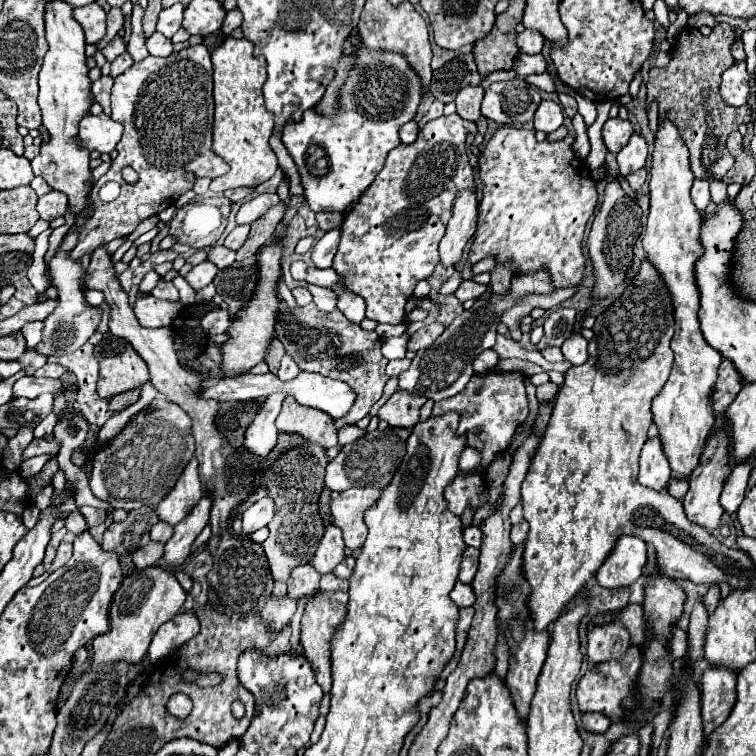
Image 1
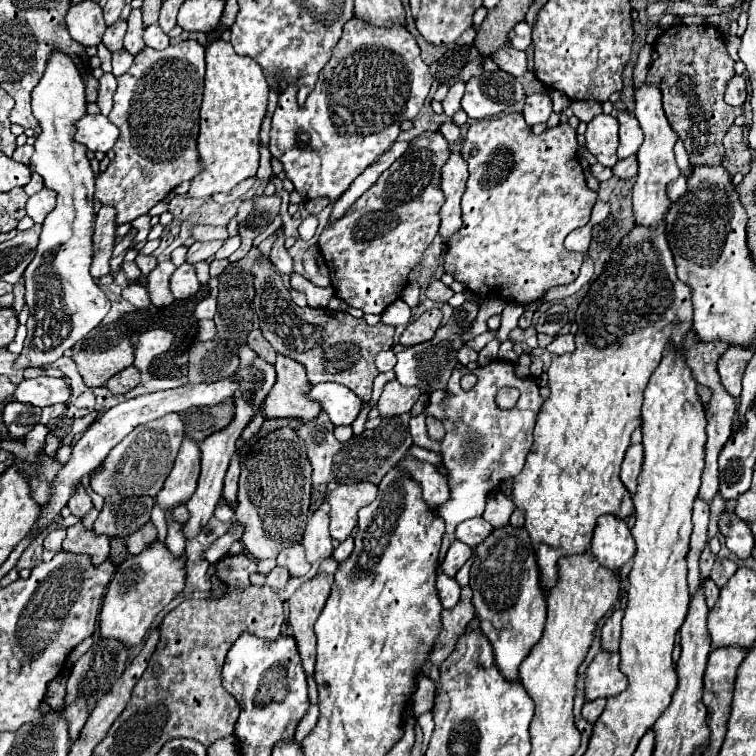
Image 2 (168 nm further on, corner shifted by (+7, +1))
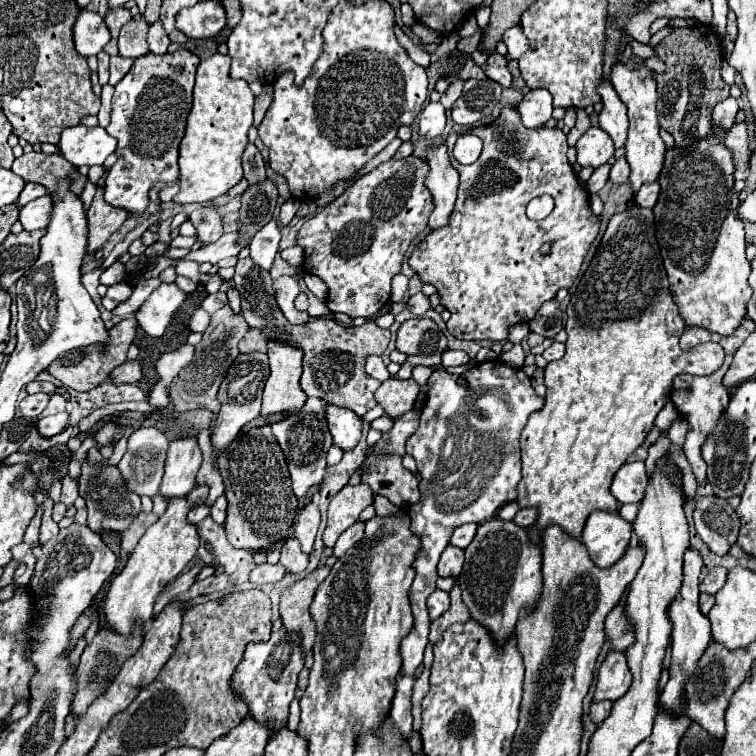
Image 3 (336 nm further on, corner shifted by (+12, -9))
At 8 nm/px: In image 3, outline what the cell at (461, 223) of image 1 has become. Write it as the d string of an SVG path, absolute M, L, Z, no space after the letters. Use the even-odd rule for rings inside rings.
M446 144L426 146L426 162L430 166L430 172L424 180L424 186L430 190L432 202L434 202L434 210L430 214L428 226L436 230L448 224L448 218L456 202L456 190L458 190L460 178L456 170L450 166Z

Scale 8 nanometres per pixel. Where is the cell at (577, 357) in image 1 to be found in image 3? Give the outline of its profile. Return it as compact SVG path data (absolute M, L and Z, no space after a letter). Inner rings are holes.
M552 342L552 344L542 352L542 356L544 356L548 362L560 360L560 358L564 356L564 344L562 344L562 342Z

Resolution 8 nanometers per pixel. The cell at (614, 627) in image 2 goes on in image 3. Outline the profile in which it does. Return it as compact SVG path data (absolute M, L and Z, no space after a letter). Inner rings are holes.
M618 604L606 618L606 636L614 650L624 652L634 642L634 626L626 618L626 606Z

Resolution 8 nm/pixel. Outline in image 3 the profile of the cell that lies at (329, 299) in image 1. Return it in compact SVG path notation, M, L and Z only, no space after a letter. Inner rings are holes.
M296 270L294 276L280 276L274 280L274 292L276 292L276 302L278 308L284 312L284 316L294 322L294 324L302 324L308 320L306 312L298 312L294 308L294 300L300 294L300 278L302 274Z

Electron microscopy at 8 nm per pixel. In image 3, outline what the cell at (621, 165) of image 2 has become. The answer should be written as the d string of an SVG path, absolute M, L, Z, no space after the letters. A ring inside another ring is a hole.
M618 158L612 168L610 168L610 182L628 182L630 176L630 166L626 162L626 158Z

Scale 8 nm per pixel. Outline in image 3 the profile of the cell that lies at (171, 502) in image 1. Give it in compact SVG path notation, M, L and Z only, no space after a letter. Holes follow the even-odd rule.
M196 438L172 440L166 450L166 472L160 494L166 498L186 496L196 486L196 472L202 464L202 452Z

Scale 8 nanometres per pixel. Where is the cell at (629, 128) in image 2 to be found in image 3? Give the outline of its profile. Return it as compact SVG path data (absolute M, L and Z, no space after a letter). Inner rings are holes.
M604 78L596 92L602 98L602 112L598 114L598 124L600 128L612 138L614 146L620 148L626 142L626 134L628 134L628 116L626 116L626 106L624 102L618 98L616 90L612 88L612 84Z

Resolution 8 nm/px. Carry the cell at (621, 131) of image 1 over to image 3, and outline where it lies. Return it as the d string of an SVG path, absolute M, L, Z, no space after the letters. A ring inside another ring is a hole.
M590 128L576 142L576 152L580 166L598 168L606 164L610 156L614 156L614 142L600 128Z

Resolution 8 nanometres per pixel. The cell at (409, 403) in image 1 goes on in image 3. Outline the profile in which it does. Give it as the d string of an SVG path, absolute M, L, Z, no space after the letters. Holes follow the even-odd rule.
M388 378L376 390L376 400L388 416L398 418L400 414L414 408L414 400L418 392L420 392L420 386L412 378L410 380Z

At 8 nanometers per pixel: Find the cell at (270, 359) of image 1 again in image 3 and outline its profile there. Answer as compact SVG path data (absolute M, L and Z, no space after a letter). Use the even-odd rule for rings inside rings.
M248 328L248 332L244 334L242 342L238 344L240 352L254 352L254 350L260 350L260 352L266 352L266 336L256 330L256 328Z

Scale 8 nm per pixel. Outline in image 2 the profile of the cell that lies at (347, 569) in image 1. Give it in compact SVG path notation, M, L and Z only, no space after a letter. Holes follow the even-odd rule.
M347 538L345 542L341 542L341 544L335 548L333 560L341 564L341 562L345 562L345 558L347 558L351 552L353 552L353 538Z

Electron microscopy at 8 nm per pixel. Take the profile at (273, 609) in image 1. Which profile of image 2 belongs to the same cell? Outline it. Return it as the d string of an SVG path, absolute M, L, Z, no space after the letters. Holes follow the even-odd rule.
M273 568L271 574L267 576L261 576L261 574L253 574L253 580L251 584L257 584L257 586L269 586L273 588L275 592L283 590L289 582L289 572L285 572L285 568Z

